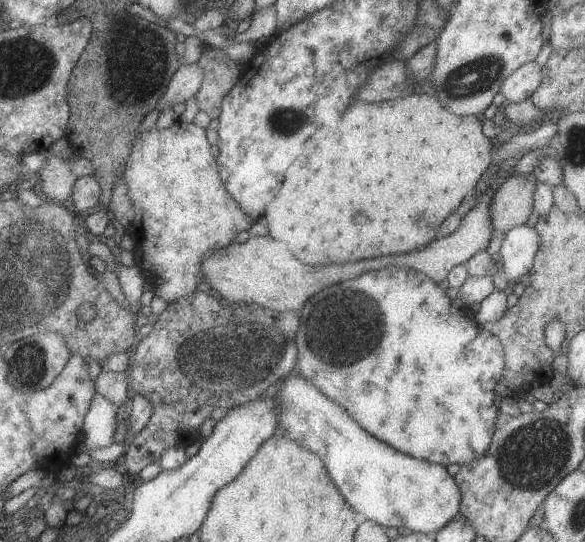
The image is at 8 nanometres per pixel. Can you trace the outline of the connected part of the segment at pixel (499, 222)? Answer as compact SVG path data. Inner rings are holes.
M513 174L496 189L490 203L492 228L496 233L506 233L529 221L534 209L536 183L533 175Z

